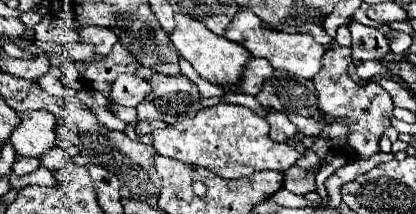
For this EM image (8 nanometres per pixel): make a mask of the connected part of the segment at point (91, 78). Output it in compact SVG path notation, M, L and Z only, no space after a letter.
M116 42L112 52L104 58L94 60L92 64L88 64L86 76L84 76L84 86L102 92L106 98L110 98L110 88L112 82L116 80L116 76L120 72L136 72L142 64L136 60L136 56L126 50L126 46L122 42Z

